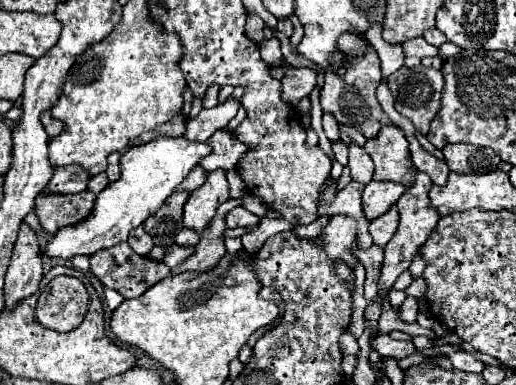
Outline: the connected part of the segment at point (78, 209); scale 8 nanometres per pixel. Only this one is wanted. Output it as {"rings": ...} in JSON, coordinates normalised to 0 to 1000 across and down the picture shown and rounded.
{"rings":[[[79,499],[68,519],[68,556],[87,603],[110,608],[122,587],[145,587],[172,566],[184,535],[184,504],[157,499],[149,509],[91,509]]]}

